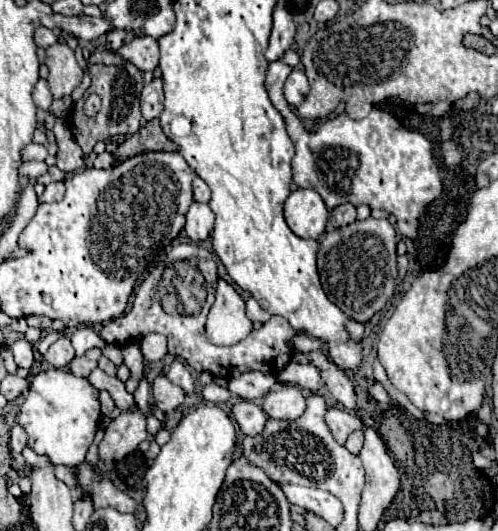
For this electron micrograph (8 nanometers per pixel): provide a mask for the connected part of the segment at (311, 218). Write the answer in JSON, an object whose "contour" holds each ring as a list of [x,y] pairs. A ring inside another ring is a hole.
{"contour":[[[305,188],[289,194],[285,202],[285,222],[299,238],[319,240],[319,236],[325,232],[327,218],[327,206],[315,190]]]}

